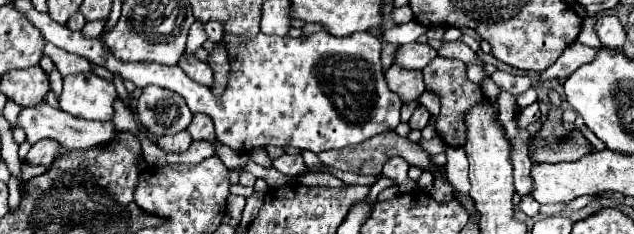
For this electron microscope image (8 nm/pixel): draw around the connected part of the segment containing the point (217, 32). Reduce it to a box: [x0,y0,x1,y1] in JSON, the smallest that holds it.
[204,21,224,42]

